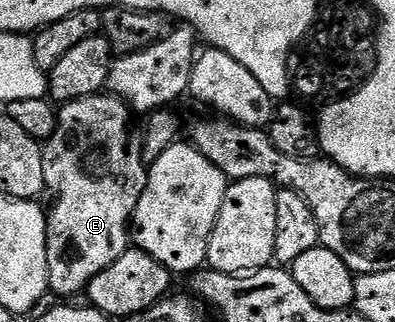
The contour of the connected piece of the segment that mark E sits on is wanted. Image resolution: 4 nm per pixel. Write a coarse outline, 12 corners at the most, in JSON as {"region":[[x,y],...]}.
{"region":[[113,94],[45,141],[48,282],[85,293],[132,244],[147,161]]}

